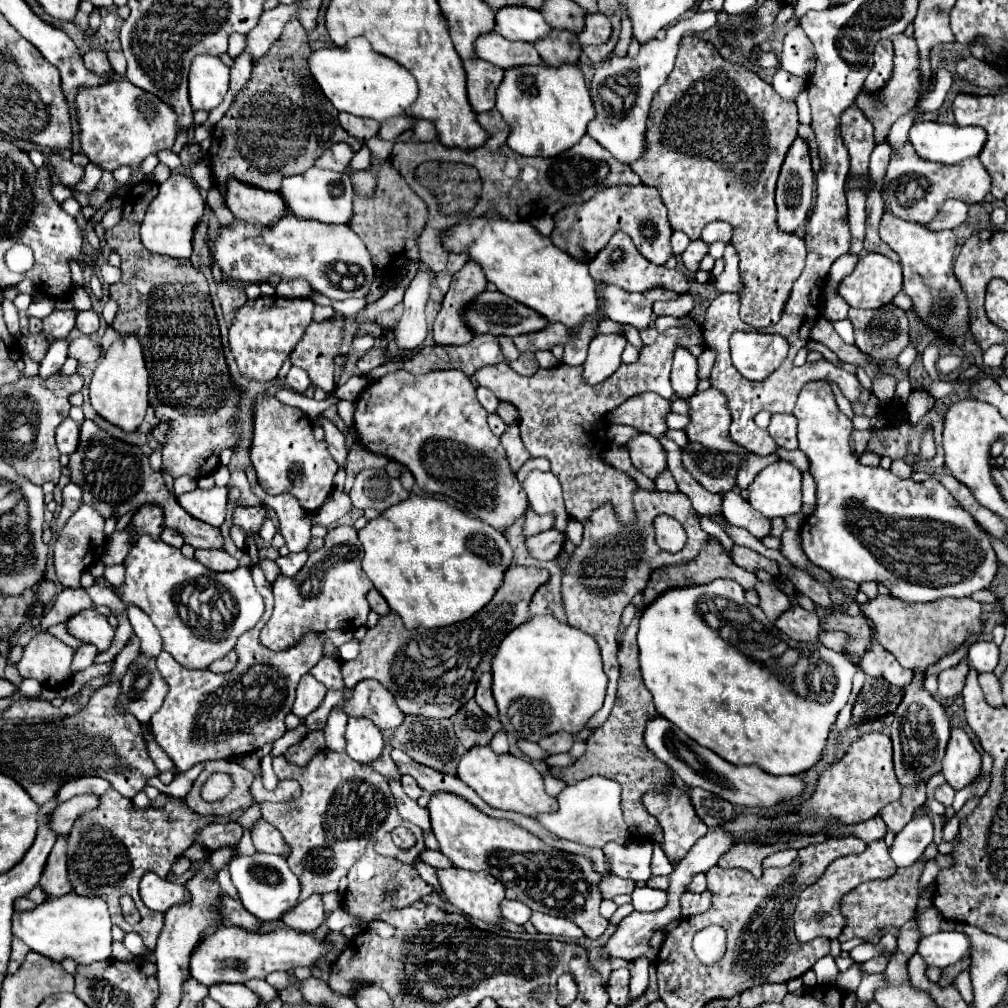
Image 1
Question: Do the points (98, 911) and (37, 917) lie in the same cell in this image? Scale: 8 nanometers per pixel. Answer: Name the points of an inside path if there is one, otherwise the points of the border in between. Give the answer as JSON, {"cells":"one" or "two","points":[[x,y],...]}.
{"cells":"one","points":[[67,919]]}

